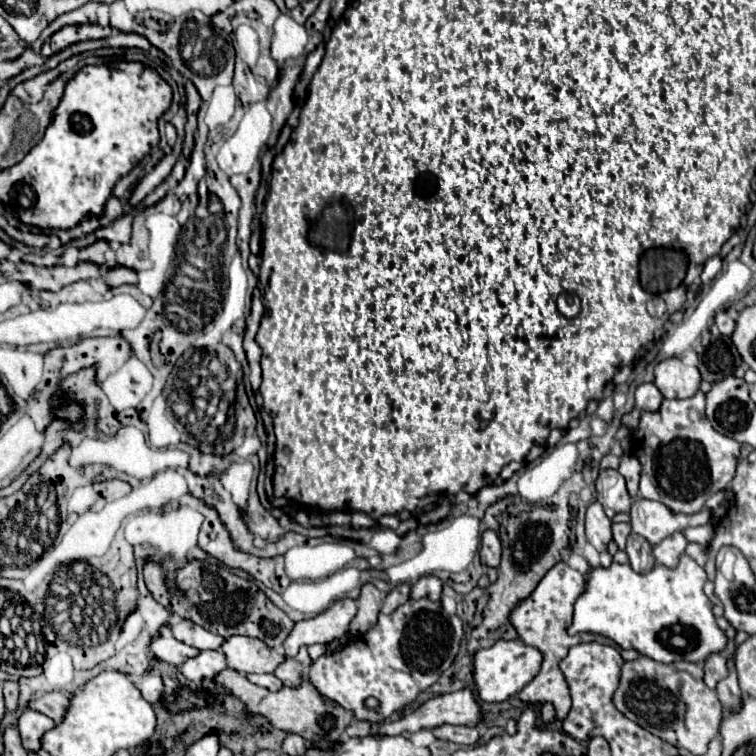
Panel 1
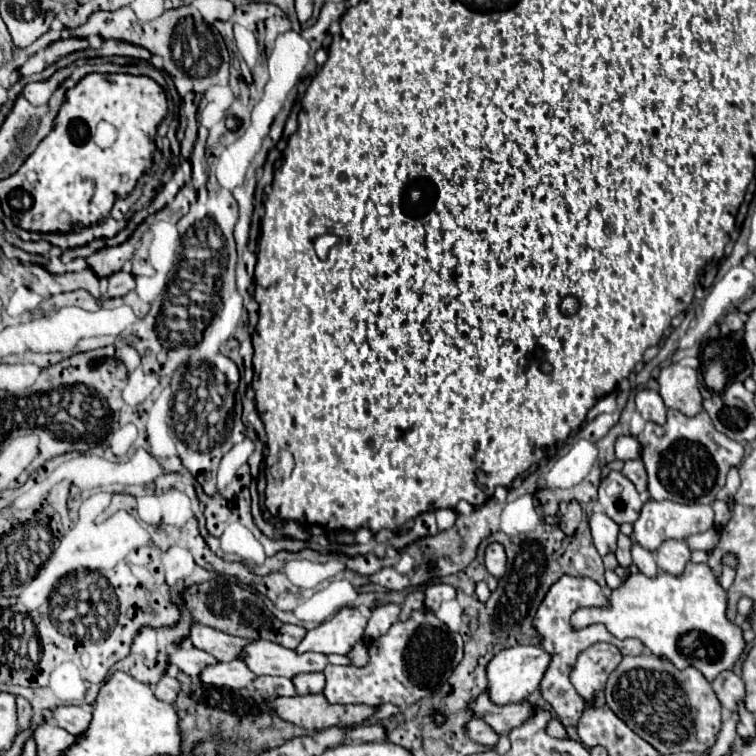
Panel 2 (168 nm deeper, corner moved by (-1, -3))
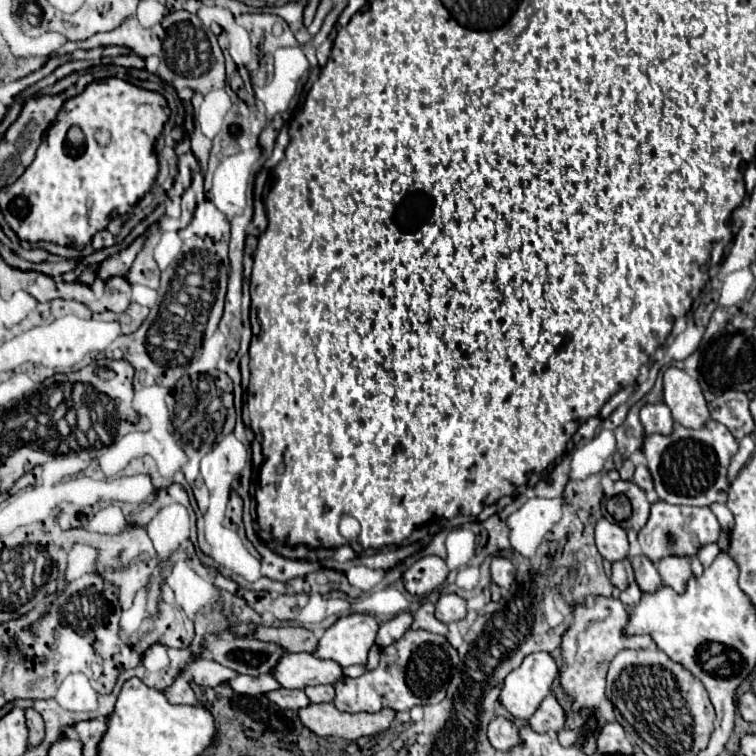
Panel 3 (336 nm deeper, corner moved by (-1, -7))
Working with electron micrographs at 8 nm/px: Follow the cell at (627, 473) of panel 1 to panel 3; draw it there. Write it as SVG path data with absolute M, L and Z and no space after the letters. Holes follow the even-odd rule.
M638 465L638 467L636 467L632 481L634 481L640 489L644 489L644 491L654 489L654 485L652 485L652 477L650 477L650 473L648 473L648 469L646 469L644 465Z

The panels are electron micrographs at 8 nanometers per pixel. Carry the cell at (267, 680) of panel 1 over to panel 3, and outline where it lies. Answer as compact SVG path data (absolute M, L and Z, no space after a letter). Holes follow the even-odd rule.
M280 687L278 691L270 691L266 693L266 697L276 703L278 707L282 709L292 709L292 711L298 711L300 707L306 707L310 703L310 699L306 697L304 691L294 691L294 689L284 689Z

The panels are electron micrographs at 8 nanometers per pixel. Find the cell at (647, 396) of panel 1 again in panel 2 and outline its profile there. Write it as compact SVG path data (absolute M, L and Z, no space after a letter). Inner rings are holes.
M642 389L636 393L636 409L644 417L644 421L652 421L656 425L666 423L666 405L658 391Z

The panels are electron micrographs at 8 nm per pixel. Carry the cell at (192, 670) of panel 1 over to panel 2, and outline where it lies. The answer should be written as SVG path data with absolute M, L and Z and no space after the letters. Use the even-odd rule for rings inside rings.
M230 661L230 663L216 663L214 667L206 667L202 671L200 679L210 685L228 687L228 689L244 689L248 683L256 679L256 675L246 667L242 661Z

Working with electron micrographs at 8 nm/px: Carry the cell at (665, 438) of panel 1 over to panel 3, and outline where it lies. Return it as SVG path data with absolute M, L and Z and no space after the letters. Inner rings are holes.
M710 419L700 429L688 429L674 423L670 435L646 435L642 451L648 459L654 489L662 501L672 505L712 505L716 501L726 501L726 471L738 447L736 439L722 423Z

